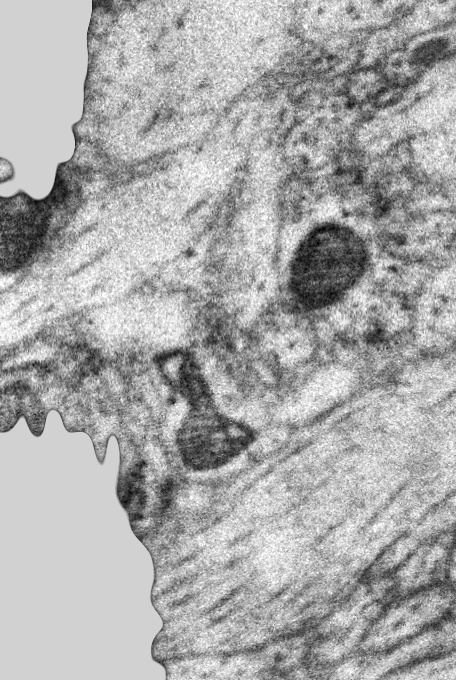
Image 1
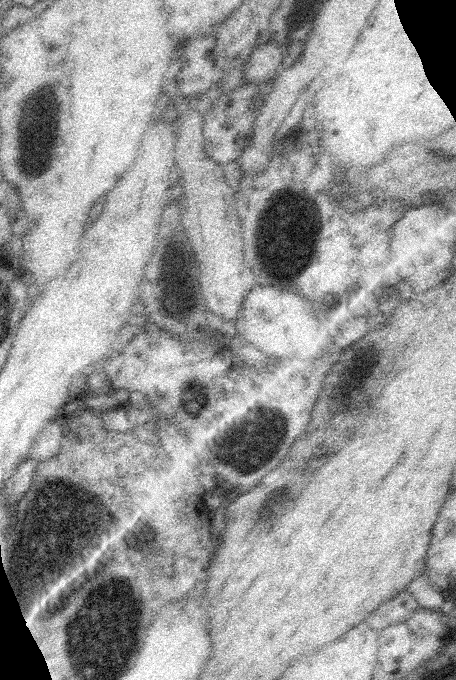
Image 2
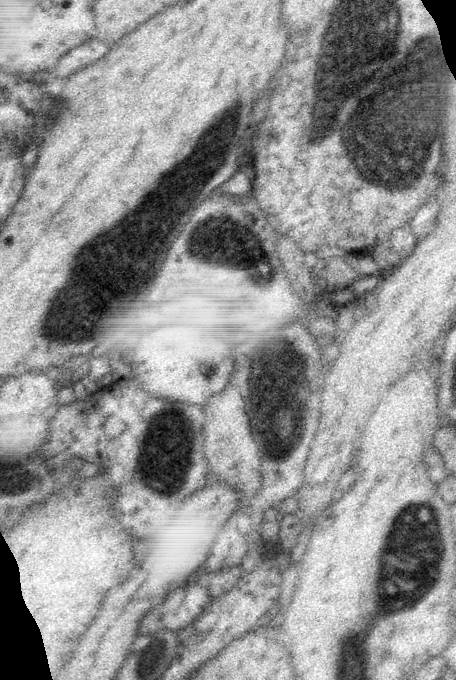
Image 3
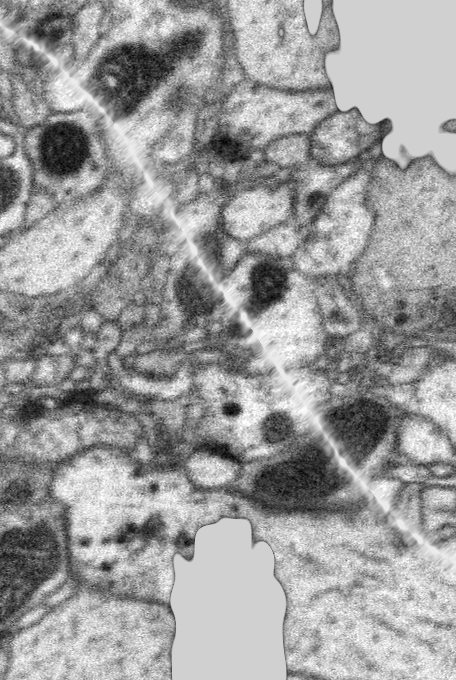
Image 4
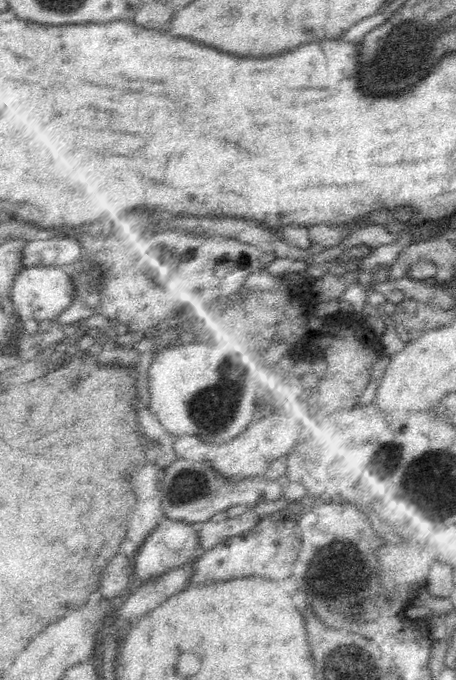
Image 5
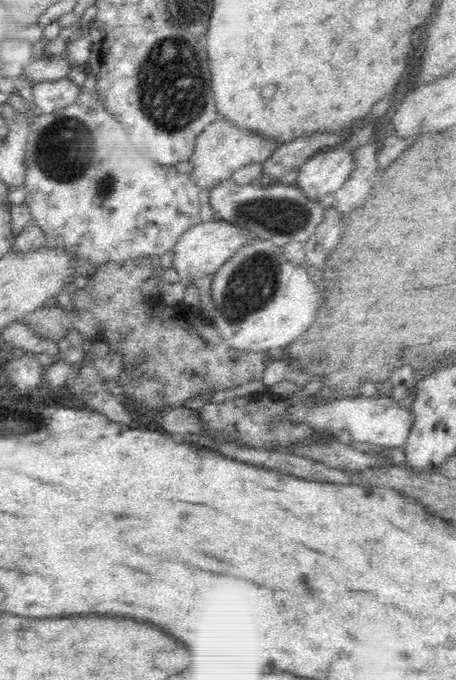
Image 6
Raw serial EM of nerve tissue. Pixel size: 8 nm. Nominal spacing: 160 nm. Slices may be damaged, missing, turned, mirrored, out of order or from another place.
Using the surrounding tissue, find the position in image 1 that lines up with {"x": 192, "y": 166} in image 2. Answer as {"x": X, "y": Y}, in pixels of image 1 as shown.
{"x": 263, "y": 163}

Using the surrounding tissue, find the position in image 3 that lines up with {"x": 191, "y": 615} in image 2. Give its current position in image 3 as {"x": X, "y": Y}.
{"x": 274, "y": 64}

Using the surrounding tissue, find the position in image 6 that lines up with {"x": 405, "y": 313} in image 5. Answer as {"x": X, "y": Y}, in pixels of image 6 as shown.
{"x": 52, "y": 328}

